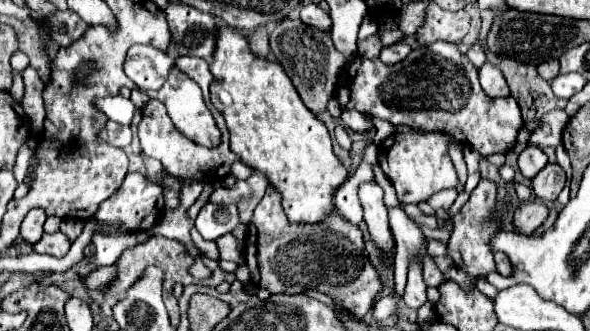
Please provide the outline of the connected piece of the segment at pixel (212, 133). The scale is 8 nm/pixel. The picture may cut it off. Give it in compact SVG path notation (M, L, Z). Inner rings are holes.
M173 65L167 83L157 93L150 93L150 98L159 99L167 107L167 113L169 113L175 129L181 131L181 133L185 133L185 137L189 137L191 141L197 141L199 145L205 145L205 147L217 147L219 145L221 131L217 129L215 119L211 117L211 111L203 103L203 95L201 95L199 85L193 83L189 77L185 77L177 69L177 65Z

